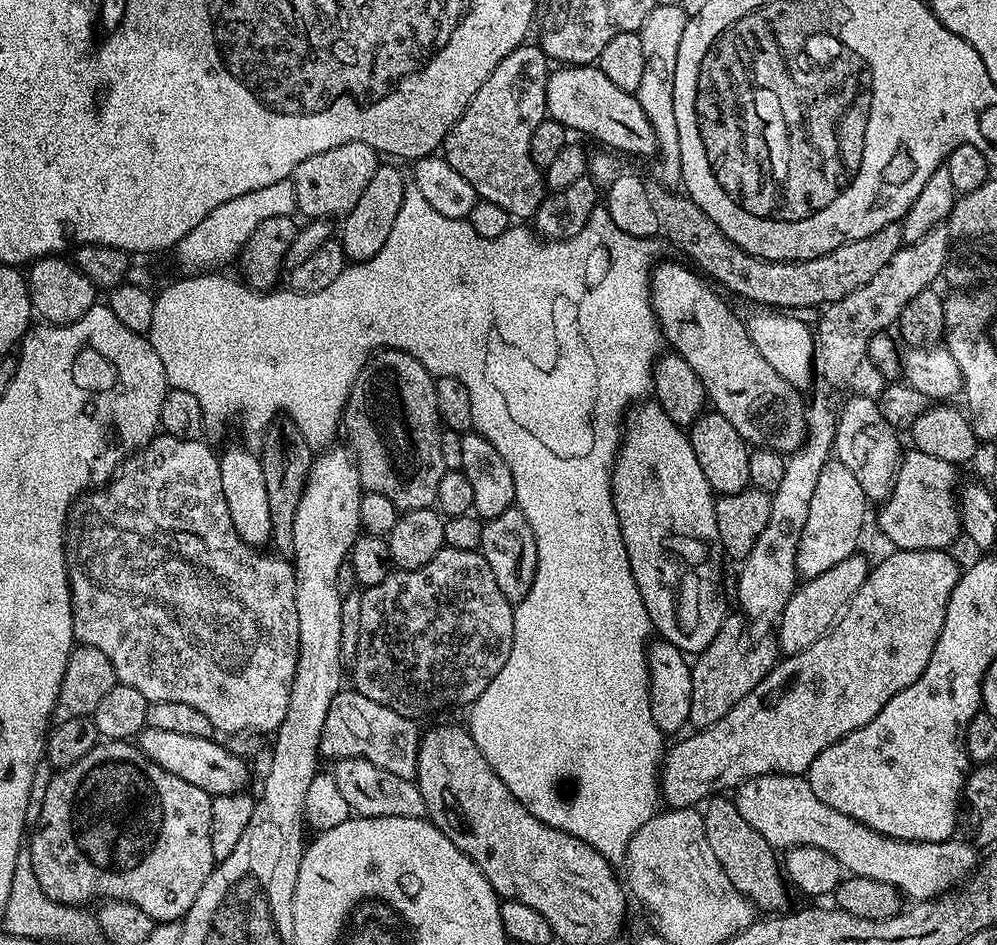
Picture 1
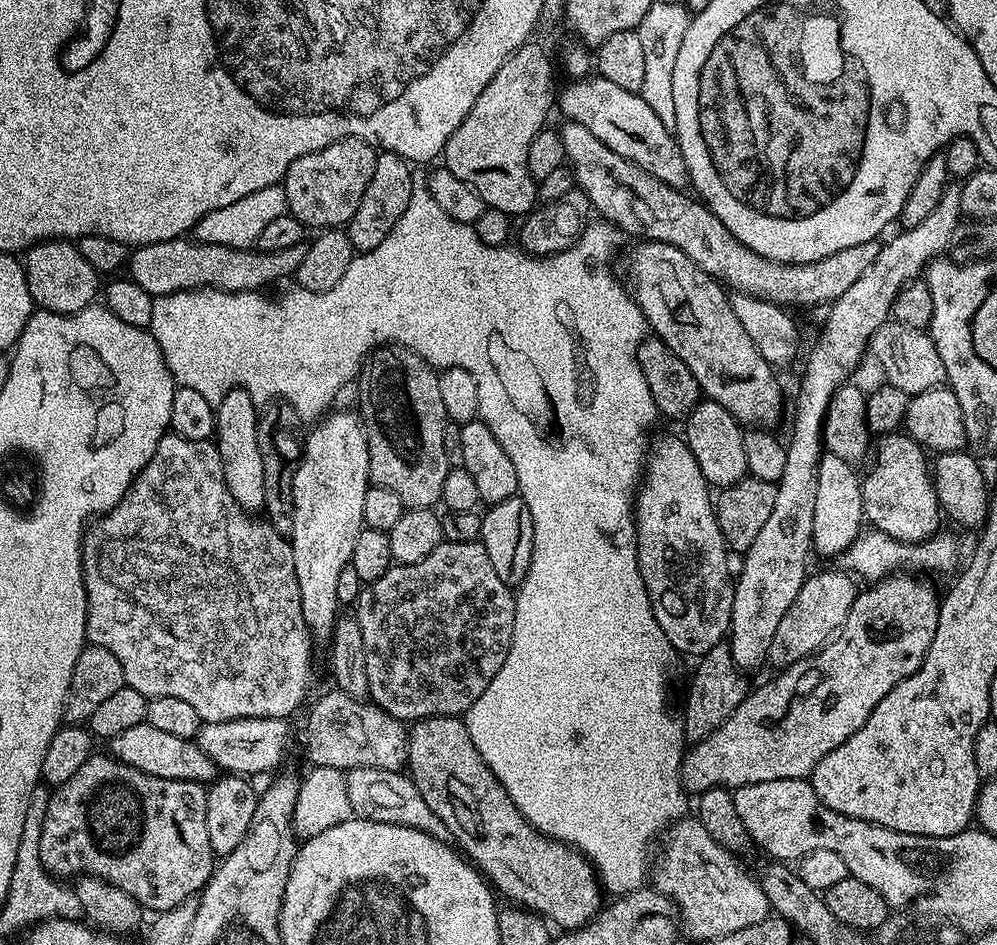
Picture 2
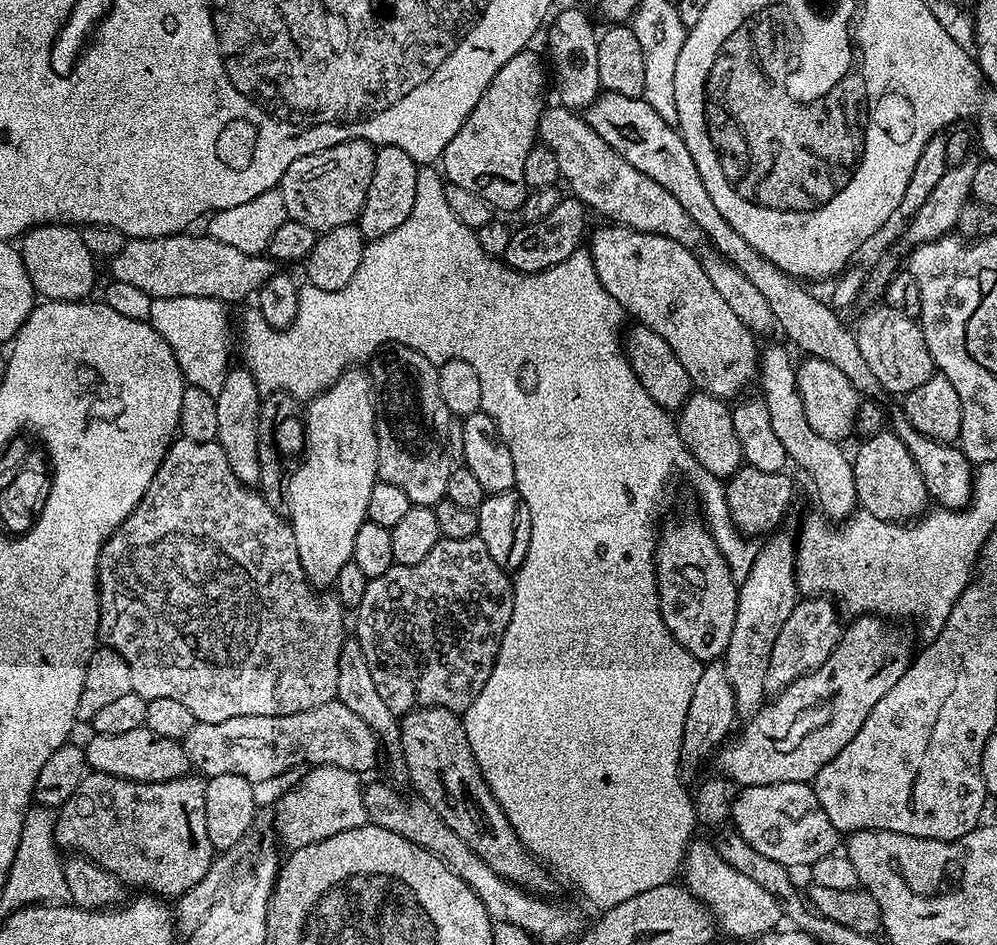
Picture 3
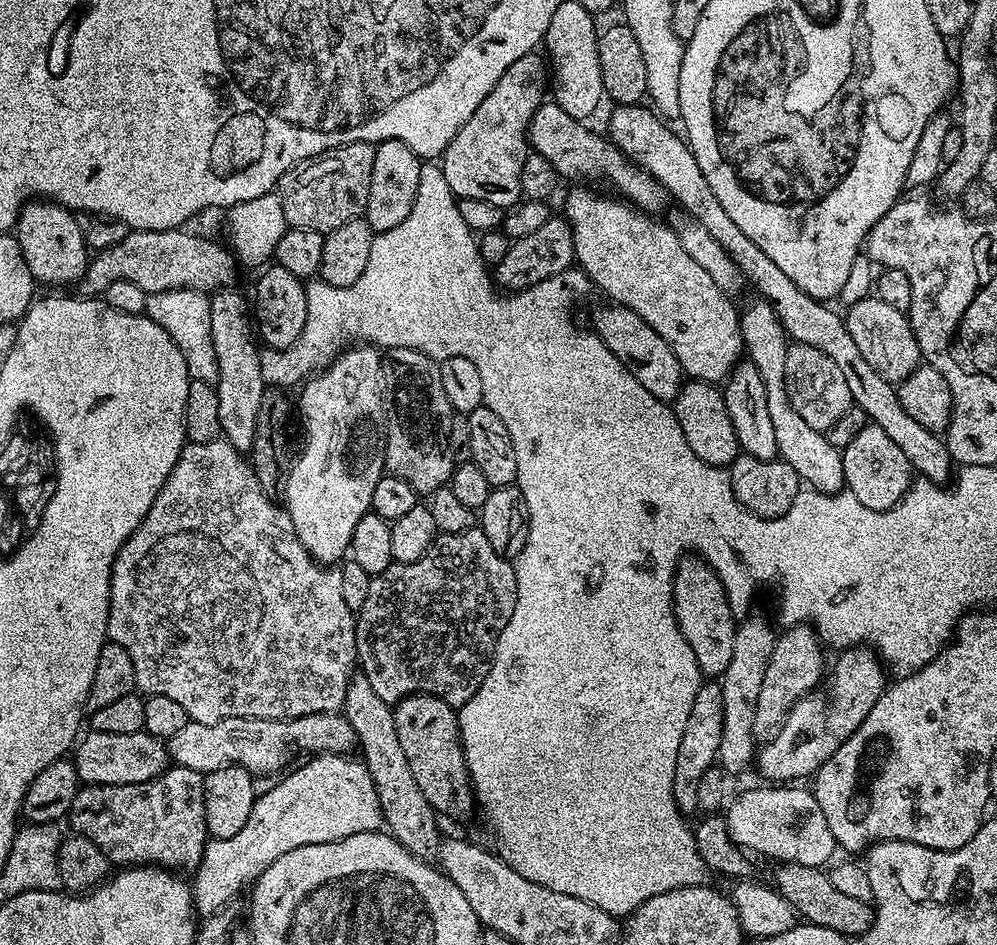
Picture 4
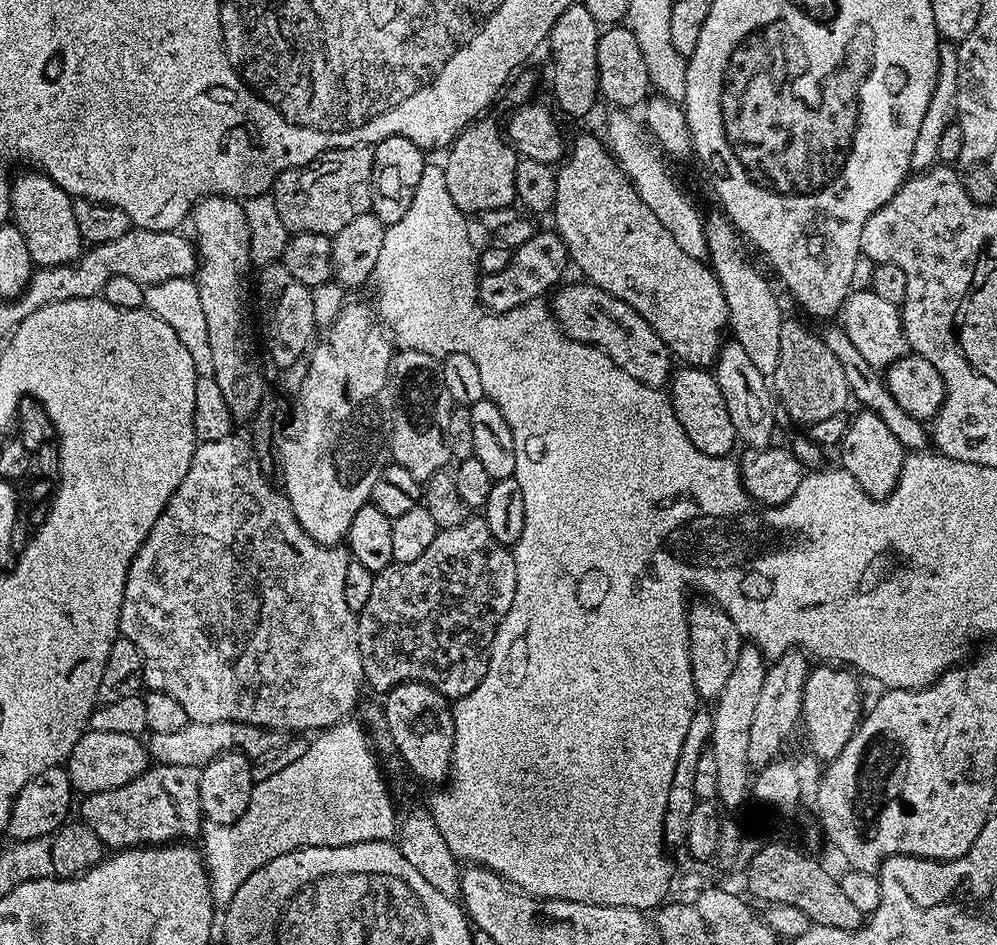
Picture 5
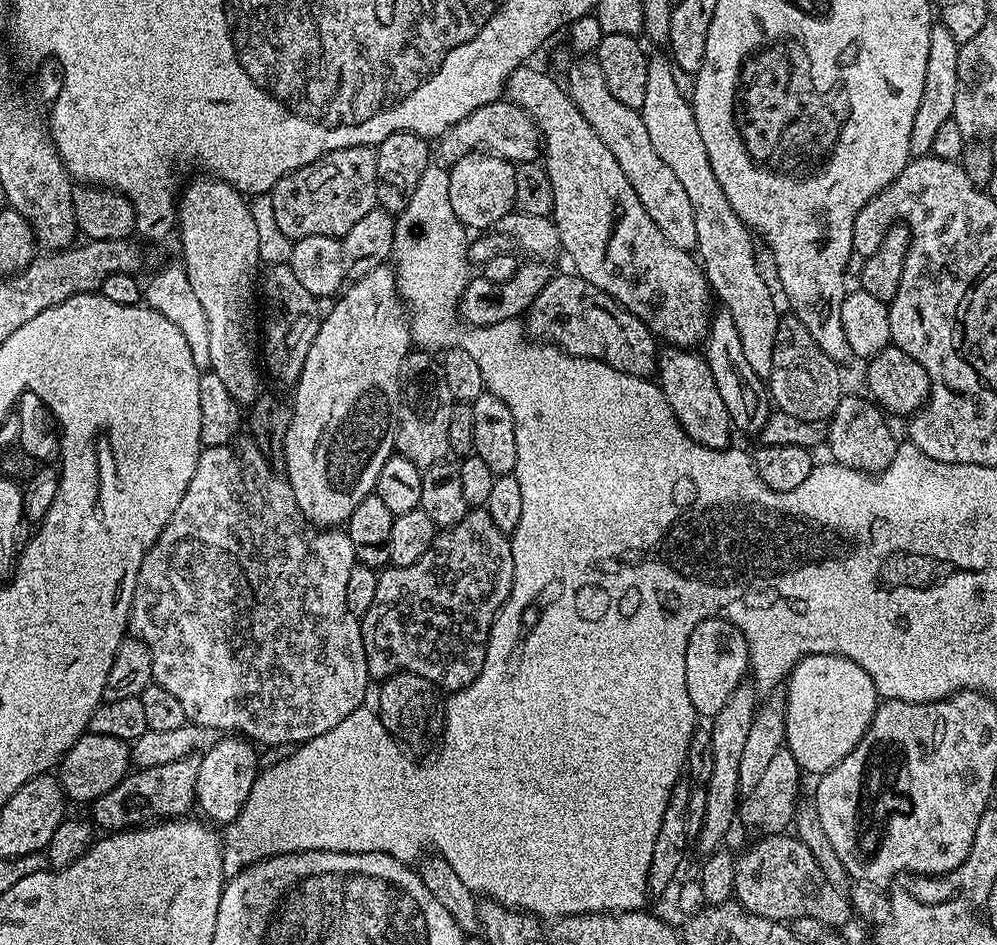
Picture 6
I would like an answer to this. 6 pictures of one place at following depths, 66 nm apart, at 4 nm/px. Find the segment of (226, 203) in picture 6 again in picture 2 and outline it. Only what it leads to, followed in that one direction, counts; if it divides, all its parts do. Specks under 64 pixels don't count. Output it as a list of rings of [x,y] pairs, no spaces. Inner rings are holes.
[[[231,388],[216,409],[214,443],[222,458],[222,474],[234,502],[249,514],[263,509],[265,499],[265,471],[262,453],[258,448],[258,404],[244,388]]]

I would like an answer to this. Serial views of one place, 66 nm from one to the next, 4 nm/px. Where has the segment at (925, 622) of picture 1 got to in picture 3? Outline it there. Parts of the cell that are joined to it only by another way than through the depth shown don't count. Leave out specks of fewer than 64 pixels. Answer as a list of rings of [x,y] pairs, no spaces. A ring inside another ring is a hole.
[[[865,614],[851,621],[852,625],[845,627],[840,633],[840,640],[834,646],[830,658],[822,662],[813,672],[808,672],[802,678],[790,682],[781,692],[775,693],[754,715],[747,717],[744,733],[735,740],[729,739],[714,756],[715,771],[727,778],[733,785],[753,788],[754,786],[770,786],[782,782],[802,782],[807,784],[815,781],[818,770],[858,730],[862,730],[862,722],[870,715],[884,695],[886,690],[906,674],[906,670],[914,659],[912,640],[903,632],[901,625],[889,622],[883,616]]]

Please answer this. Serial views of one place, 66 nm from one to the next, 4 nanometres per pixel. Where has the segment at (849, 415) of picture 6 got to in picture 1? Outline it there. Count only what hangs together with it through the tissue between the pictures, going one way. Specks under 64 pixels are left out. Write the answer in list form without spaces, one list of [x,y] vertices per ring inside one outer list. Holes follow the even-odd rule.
[[[908,450],[901,455],[892,492],[879,505],[880,513],[876,516],[881,534],[892,543],[893,549],[902,552],[939,548],[948,550],[956,539],[961,539],[956,472],[957,465],[942,462],[934,458],[934,454]]]

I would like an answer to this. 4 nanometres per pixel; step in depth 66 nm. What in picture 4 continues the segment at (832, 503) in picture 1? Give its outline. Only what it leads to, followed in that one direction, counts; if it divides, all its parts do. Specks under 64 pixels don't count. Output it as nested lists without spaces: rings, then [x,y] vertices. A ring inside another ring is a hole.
[[[756,298],[740,312],[740,329],[744,339],[747,363],[754,365],[766,386],[766,406],[770,413],[770,423],[774,425],[774,442],[778,442],[779,459],[790,462],[805,485],[818,492],[839,492],[845,487],[842,470],[842,452],[828,441],[825,433],[814,430],[802,419],[802,414],[790,406],[790,394],[786,394],[784,378],[786,374],[786,350],[790,337],[778,322],[774,310],[763,298]]]

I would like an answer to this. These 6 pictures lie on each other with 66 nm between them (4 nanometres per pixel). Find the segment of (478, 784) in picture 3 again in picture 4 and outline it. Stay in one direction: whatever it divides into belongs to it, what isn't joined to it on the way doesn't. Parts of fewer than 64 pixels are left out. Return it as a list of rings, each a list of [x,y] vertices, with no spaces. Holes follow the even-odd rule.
[[[407,696],[394,705],[394,723],[398,732],[399,745],[410,764],[410,771],[414,774],[414,781],[425,795],[426,802],[437,813],[445,812],[448,816],[464,816],[474,808],[474,793],[472,780],[468,776],[468,767],[464,757],[464,747],[460,741],[460,721],[458,712],[453,705],[442,702],[442,698],[433,696]]]

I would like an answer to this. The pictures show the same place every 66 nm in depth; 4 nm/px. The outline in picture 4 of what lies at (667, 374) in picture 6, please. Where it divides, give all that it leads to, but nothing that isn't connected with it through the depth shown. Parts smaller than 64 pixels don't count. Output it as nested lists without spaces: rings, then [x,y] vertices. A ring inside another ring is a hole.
[[[693,379],[681,384],[680,392],[674,401],[674,411],[678,418],[678,426],[682,426],[684,441],[690,446],[690,450],[694,450],[698,458],[702,458],[702,462],[710,466],[728,468],[735,462],[737,456],[741,455],[740,443],[734,434],[734,422],[730,422],[730,410],[726,410],[724,393],[716,384],[707,384],[705,380]]]

